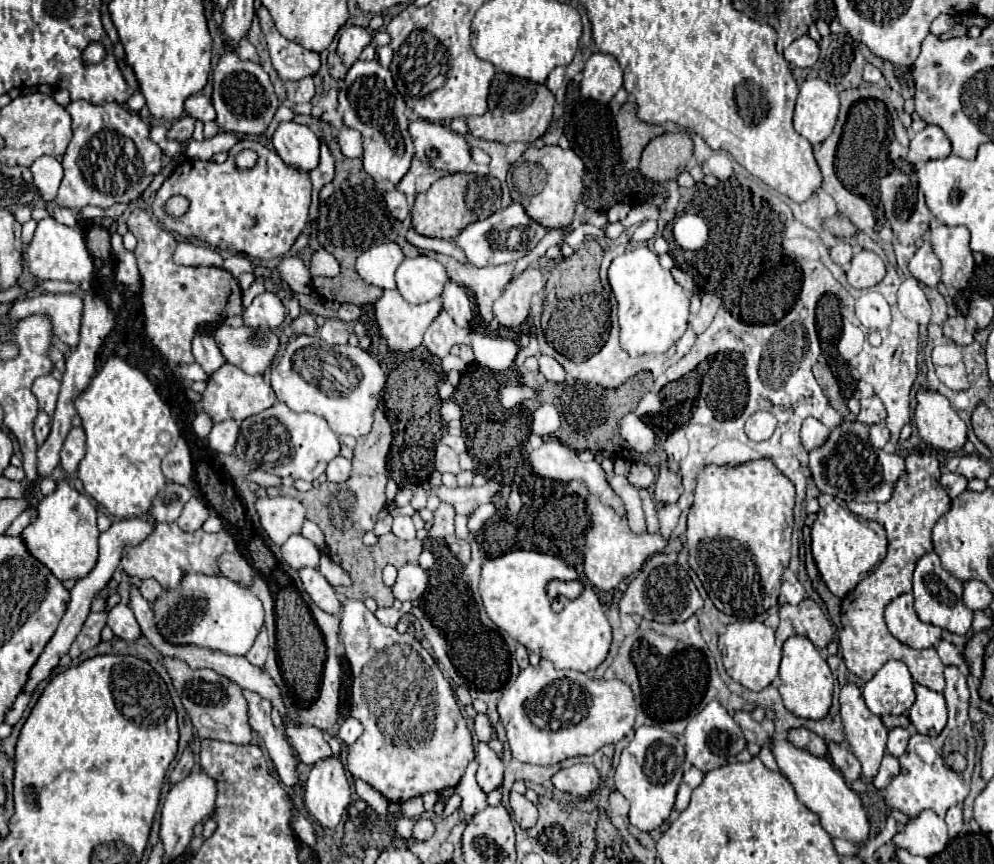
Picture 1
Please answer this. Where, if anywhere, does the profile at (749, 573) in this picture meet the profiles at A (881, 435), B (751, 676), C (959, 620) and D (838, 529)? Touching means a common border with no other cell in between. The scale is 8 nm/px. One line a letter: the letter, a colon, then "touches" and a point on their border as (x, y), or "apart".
A: apart
B: touches (747, 619)
C: apart
D: apart

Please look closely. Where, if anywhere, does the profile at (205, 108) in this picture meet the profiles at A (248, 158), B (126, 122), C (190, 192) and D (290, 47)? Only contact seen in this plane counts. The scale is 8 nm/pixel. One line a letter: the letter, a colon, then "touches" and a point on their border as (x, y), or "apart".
A: apart
B: apart
C: apart
D: apart

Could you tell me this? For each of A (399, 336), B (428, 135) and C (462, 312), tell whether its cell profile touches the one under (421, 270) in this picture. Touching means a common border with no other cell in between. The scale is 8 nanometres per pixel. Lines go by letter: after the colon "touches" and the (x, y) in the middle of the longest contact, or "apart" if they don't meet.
A: touches (413, 303)
B: apart
C: touches (443, 288)

